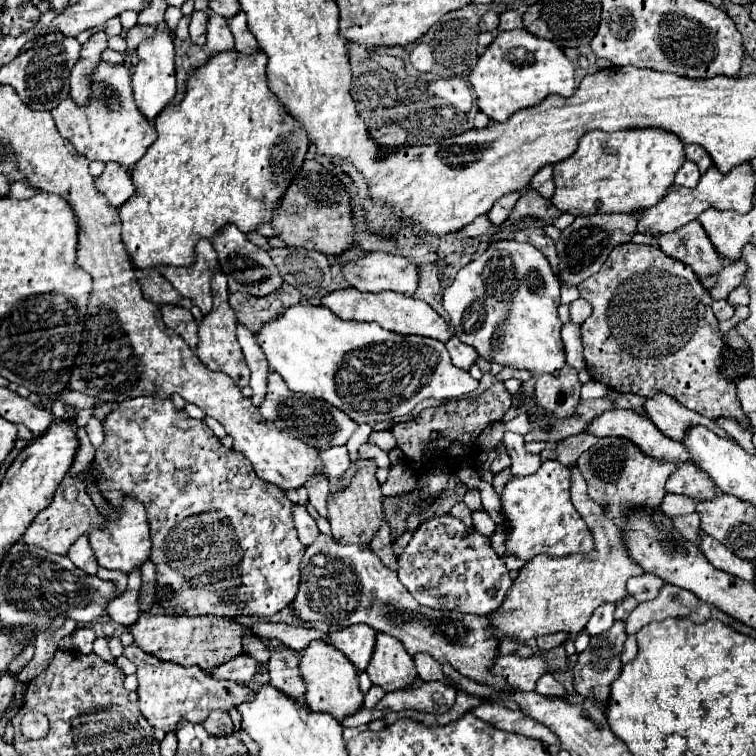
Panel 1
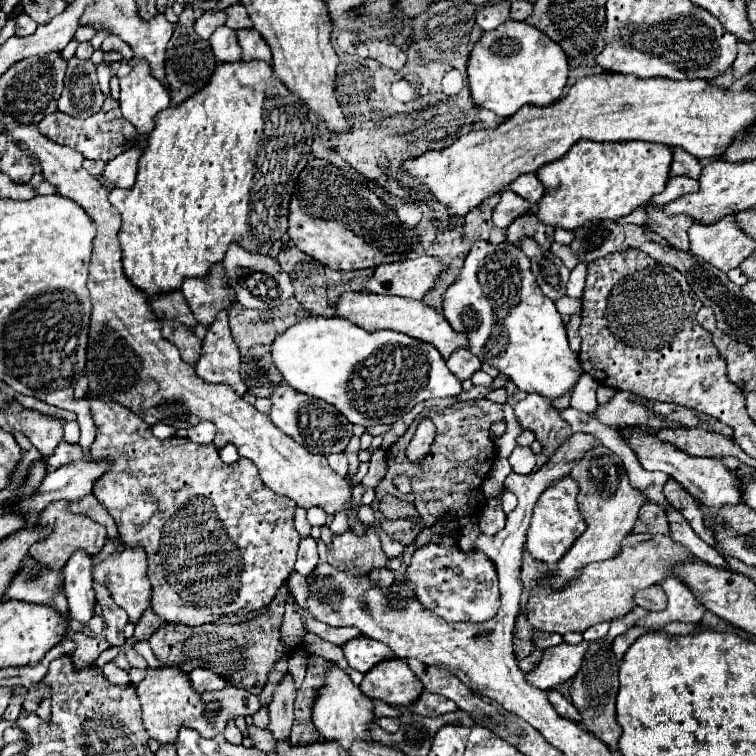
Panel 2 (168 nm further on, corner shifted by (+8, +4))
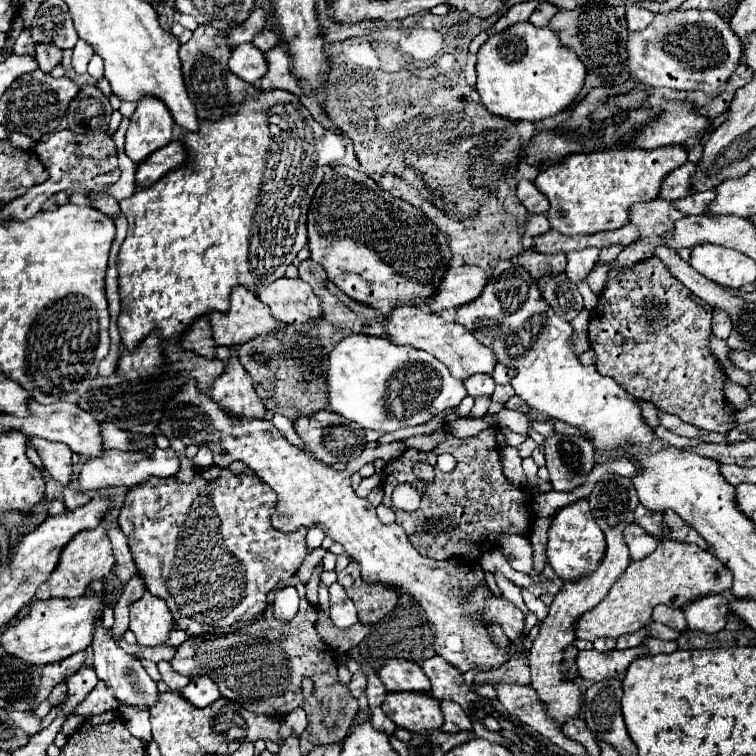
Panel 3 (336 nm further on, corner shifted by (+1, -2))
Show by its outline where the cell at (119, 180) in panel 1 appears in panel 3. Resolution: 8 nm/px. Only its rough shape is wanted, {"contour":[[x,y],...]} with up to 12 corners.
{"contour":[[181,141],[157,149],[137,167],[137,185],[149,187],[185,165]]}

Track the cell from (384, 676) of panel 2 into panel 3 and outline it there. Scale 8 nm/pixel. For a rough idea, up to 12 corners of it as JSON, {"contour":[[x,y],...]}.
{"contour":[[389,693],[383,711],[401,729],[441,729],[439,701]]}

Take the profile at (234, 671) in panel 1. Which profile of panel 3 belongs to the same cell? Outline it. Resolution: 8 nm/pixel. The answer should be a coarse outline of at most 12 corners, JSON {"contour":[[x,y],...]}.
{"contour":[[197,677],[179,695],[195,707],[221,697],[209,677]]}

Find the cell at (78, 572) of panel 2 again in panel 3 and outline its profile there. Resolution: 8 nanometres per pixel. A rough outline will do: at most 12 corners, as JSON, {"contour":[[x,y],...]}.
{"contour":[[95,625],[93,663],[121,707],[151,709],[157,683]]}

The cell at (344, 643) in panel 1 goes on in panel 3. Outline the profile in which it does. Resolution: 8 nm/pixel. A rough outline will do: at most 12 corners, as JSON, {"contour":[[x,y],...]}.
{"contour":[[389,659],[379,679],[387,691],[431,695],[421,665]]}

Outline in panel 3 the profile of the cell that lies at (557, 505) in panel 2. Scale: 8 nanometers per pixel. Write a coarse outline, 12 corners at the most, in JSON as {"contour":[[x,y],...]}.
{"contour":[[589,503],[557,511],[547,559],[563,581],[591,575],[607,549]]}

